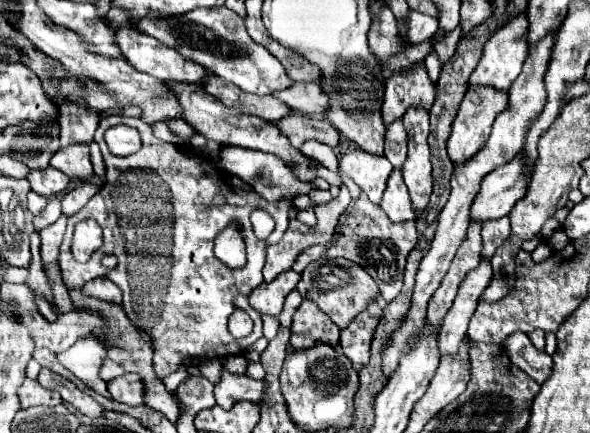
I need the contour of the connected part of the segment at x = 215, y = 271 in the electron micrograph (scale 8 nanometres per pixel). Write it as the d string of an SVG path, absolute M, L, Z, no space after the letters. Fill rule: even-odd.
M99 139L99 147L107 165L107 177L101 191L97 191L97 195L93 195L93 199L67 221L67 231L65 231L65 237L61 243L61 255L59 255L65 287L73 291L83 287L87 281L95 277L105 277L113 281L123 291L123 309L127 317L137 329L147 333L147 337L151 339L153 369L159 381L175 373L185 359L217 359L217 357L229 357L229 355L247 351L247 347L253 345L263 335L261 317L247 303L247 295L255 287L259 287L259 283L263 283L261 269L265 265L265 249L267 245L277 243L283 237L289 223L287 211L291 203L289 201L269 203L269 201L263 201L263 197L253 191L243 193L233 185L229 185L227 179L223 179L207 159L199 155L183 153L183 149L169 143L153 143L145 147L145 141L143 141L143 147L129 157L113 155L103 139ZM255 209L265 209L275 219L275 231L267 239L257 239L251 229L249 215ZM83 219L95 219L101 225L103 245L95 249L95 253L87 263L81 265L71 255L71 237L73 237L73 227ZM231 221L237 221L243 227L243 237L247 243L247 265L243 269L227 267L213 253L215 235L223 231ZM105 255L115 255L119 259L119 265L115 269L105 269L101 265L101 259ZM235 307L241 307L255 323L245 343L233 339L231 333L227 331L227 321Z

